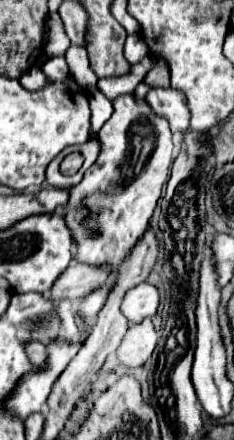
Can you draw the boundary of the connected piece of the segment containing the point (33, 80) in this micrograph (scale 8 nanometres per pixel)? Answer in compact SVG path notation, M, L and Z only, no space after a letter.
M31 68L29 72L25 72L25 74L23 74L23 78L21 78L19 82L21 82L21 86L23 86L25 90L35 92L35 90L41 90L41 88L45 88L45 86L47 86L47 76L45 76L41 70Z

